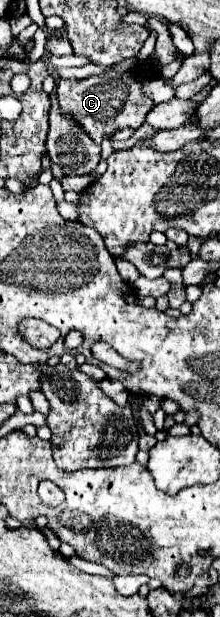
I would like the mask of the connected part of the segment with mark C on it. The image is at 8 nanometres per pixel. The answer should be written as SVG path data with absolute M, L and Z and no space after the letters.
M135 67L127 73L105 71L101 75L93 75L89 79L81 79L81 81L59 79L55 93L59 97L63 115L75 119L97 145L103 141L103 137L113 135L117 129L143 125L143 119L145 119L147 111L153 107L153 101L149 97L145 97L141 93L141 87L135 83L135 77L139 71L143 71L143 67Z

